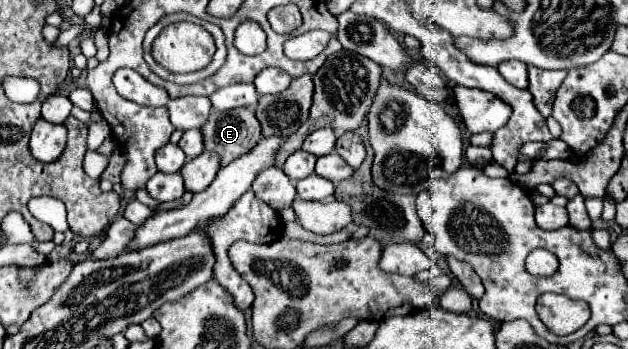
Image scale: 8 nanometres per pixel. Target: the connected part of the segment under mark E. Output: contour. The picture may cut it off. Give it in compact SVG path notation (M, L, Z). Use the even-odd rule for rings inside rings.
M248 107L224 113L212 109L200 131L204 137L204 149L218 153L222 167L248 153L260 141L258 119Z

